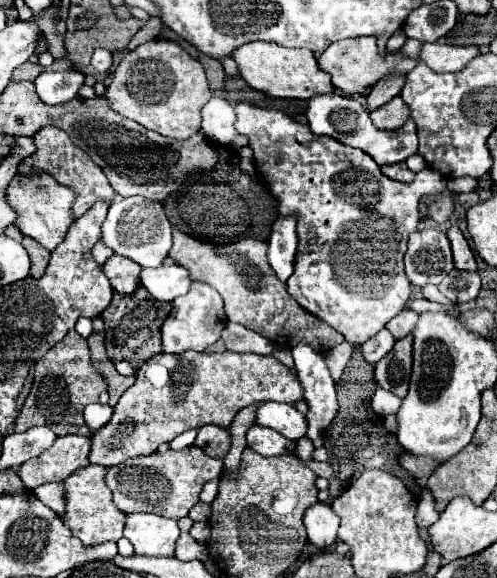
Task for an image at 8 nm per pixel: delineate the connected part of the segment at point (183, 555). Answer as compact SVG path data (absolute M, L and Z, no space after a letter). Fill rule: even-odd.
M182 533L176 543L176 559L180 561L206 561L208 559L208 547L204 543L198 543L192 539L190 533Z

